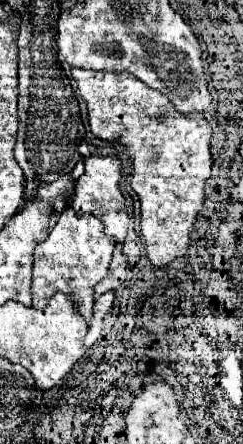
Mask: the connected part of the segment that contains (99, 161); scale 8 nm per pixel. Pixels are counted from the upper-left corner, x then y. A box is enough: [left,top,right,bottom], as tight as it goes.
[72,157,128,243]

